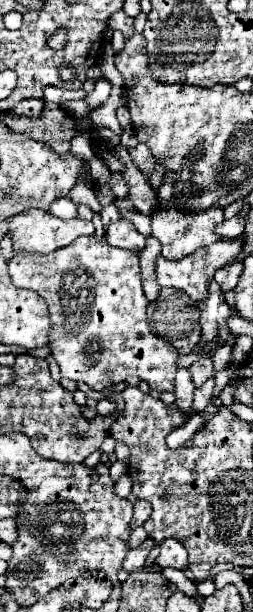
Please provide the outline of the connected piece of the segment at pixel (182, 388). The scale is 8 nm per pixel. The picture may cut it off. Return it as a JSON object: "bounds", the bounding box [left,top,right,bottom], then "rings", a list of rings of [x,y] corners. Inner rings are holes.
{"bounds":[175,369,193,413],"rings":[[[179,369],[177,377],[175,377],[175,405],[183,411],[189,413],[191,411],[191,403],[193,403],[193,381],[191,381],[191,373],[187,369]]]}

